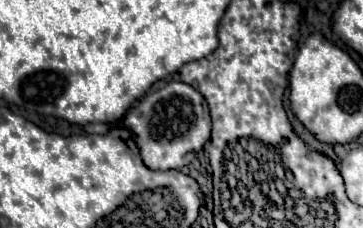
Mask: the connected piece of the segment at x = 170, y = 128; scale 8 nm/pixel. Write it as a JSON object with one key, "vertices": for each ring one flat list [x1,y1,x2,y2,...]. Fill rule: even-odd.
{"vertices":[[171,81,163,89,145,95,123,119,123,127,135,133,135,143,139,147,145,167,153,171,181,169,185,155,191,151,201,151,209,141,211,119,205,99,191,85,181,81]]}

